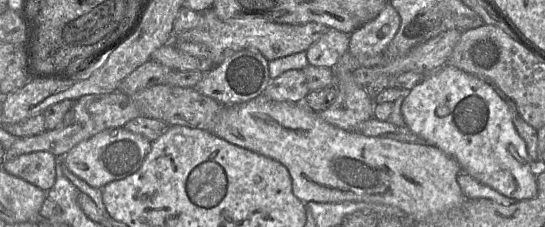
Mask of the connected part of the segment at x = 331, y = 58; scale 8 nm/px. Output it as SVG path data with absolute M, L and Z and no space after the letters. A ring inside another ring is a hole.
M329 29L307 50L309 65L334 68L339 59L348 52L349 34L336 29Z

